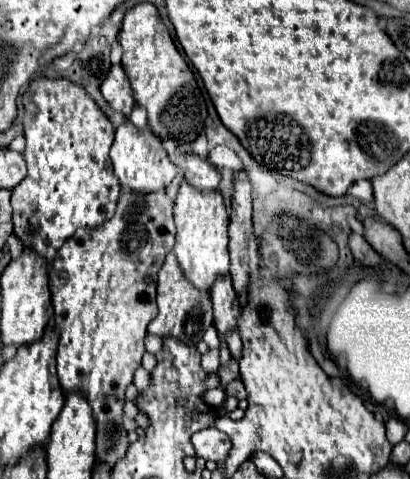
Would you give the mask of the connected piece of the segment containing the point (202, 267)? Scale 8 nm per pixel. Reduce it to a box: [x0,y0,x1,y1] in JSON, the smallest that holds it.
[172,182,230,290]

